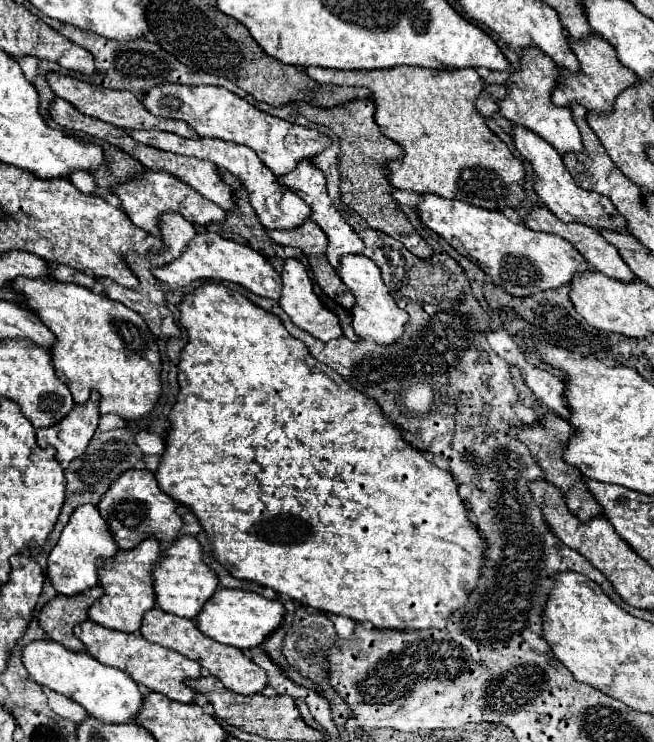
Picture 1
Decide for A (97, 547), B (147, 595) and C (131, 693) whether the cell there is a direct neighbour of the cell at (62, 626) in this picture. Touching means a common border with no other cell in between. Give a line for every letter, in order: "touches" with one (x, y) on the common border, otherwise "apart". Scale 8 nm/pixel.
A: touches (78, 592)
B: touches (95, 600)
C: touches (65, 646)

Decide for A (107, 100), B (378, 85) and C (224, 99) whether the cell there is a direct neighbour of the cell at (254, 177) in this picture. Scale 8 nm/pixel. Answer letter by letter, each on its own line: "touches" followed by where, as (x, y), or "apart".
A: touches (164, 131)
B: apart
C: touches (247, 146)

